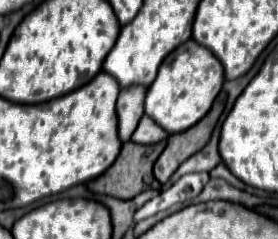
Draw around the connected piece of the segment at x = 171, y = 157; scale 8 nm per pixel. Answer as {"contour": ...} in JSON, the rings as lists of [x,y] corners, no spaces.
{"contour":[[[220,93],[212,105],[212,109],[208,111],[208,115],[204,119],[200,119],[200,123],[196,123],[194,127],[190,127],[188,131],[176,133],[168,137],[166,149],[162,151],[162,155],[158,157],[156,165],[154,165],[154,177],[160,183],[166,183],[170,179],[170,175],[194,153],[198,153],[210,139],[222,111],[224,111],[224,103],[226,103],[226,95]]]}

